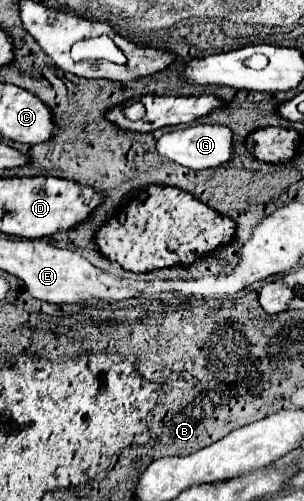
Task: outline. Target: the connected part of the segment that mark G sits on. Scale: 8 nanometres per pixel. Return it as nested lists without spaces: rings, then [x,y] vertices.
[[[192,125],[180,131],[166,133],[158,139],[156,149],[162,157],[188,169],[208,169],[224,165],[232,159],[232,131],[222,125]]]

